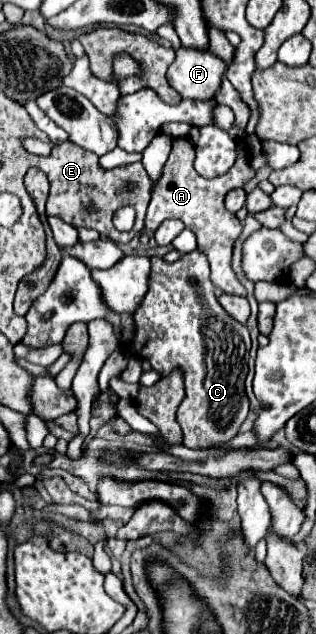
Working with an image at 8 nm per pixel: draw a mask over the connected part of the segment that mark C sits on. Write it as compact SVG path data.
M201 251L181 255L175 263L151 257L151 285L135 311L135 339L129 351L149 359L161 375L181 367L185 373L185 399L177 409L183 429L183 445L189 449L209 449L229 443L249 413L245 393L247 361L251 339L245 325L233 321L213 295L209 261Z

